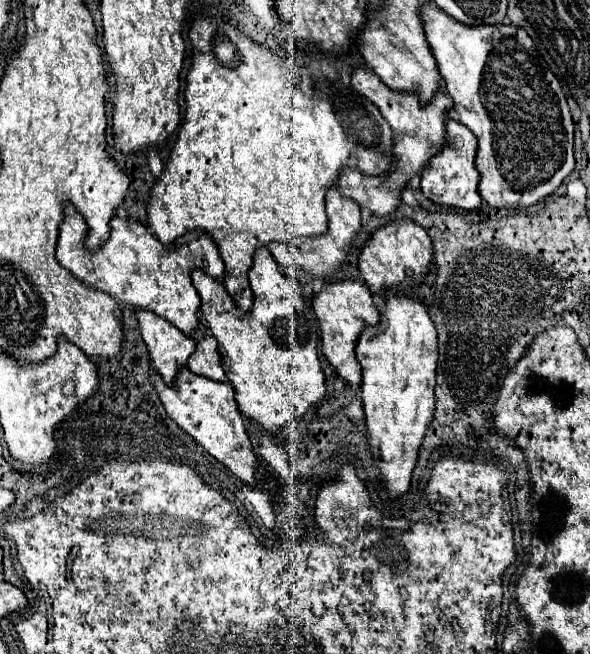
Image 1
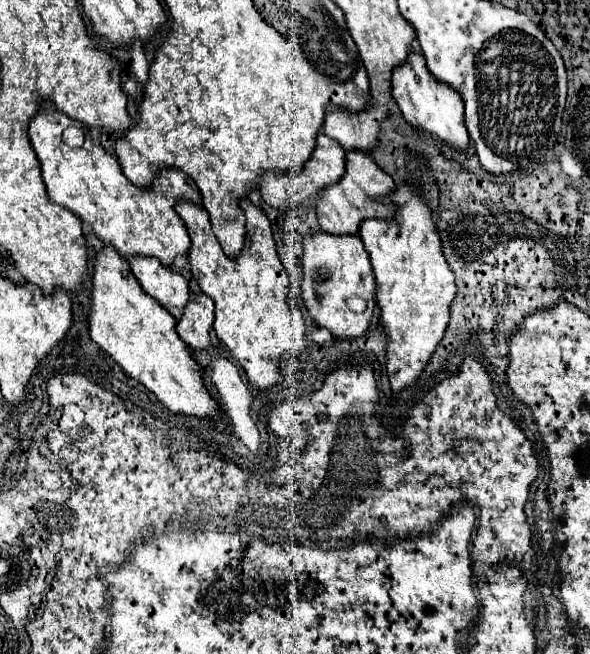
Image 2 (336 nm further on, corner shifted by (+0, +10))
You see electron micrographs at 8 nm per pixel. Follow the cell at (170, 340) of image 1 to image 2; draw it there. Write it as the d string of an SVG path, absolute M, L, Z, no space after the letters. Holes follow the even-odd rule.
M132 256L128 262L144 292L158 300L174 318L180 318L184 302L188 302L190 296L186 278L154 256Z

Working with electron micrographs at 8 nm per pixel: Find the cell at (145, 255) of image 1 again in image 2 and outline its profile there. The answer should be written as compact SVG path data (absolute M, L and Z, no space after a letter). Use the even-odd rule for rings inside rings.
M46 102L44 106L40 106L40 110L32 116L32 122L28 124L28 136L30 136L30 142L32 142L34 150L36 150L36 154L38 154L38 160L42 164L42 178L44 178L50 200L64 206L64 208L68 208L68 210L72 210L80 220L90 222L96 236L104 244L112 244L124 258L130 258L130 256L136 256L136 254L140 254L140 256L156 256L166 266L170 266L172 258L176 258L178 254L186 254L190 250L190 236L186 232L186 224L176 214L174 204L176 204L178 198L194 200L194 202L200 204L200 192L198 192L198 186L192 182L192 178L188 178L182 170L174 170L174 168L164 170L164 168L160 168L156 178L152 180L152 184L148 188L136 188L122 174L118 160L112 158L110 154L106 154L106 150L102 146L94 144L88 132L86 132L84 146L80 146L80 148L66 146L62 142L62 132L70 124L82 128L80 122L76 124L72 118L58 112L52 102Z

